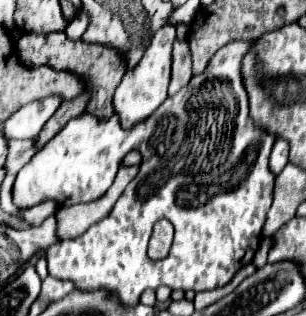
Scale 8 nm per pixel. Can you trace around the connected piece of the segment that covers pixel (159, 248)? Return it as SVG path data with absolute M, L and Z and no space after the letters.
M158 220L154 224L154 232L148 244L148 256L152 260L162 260L168 254L172 246L172 232L174 232L174 226L168 220Z

